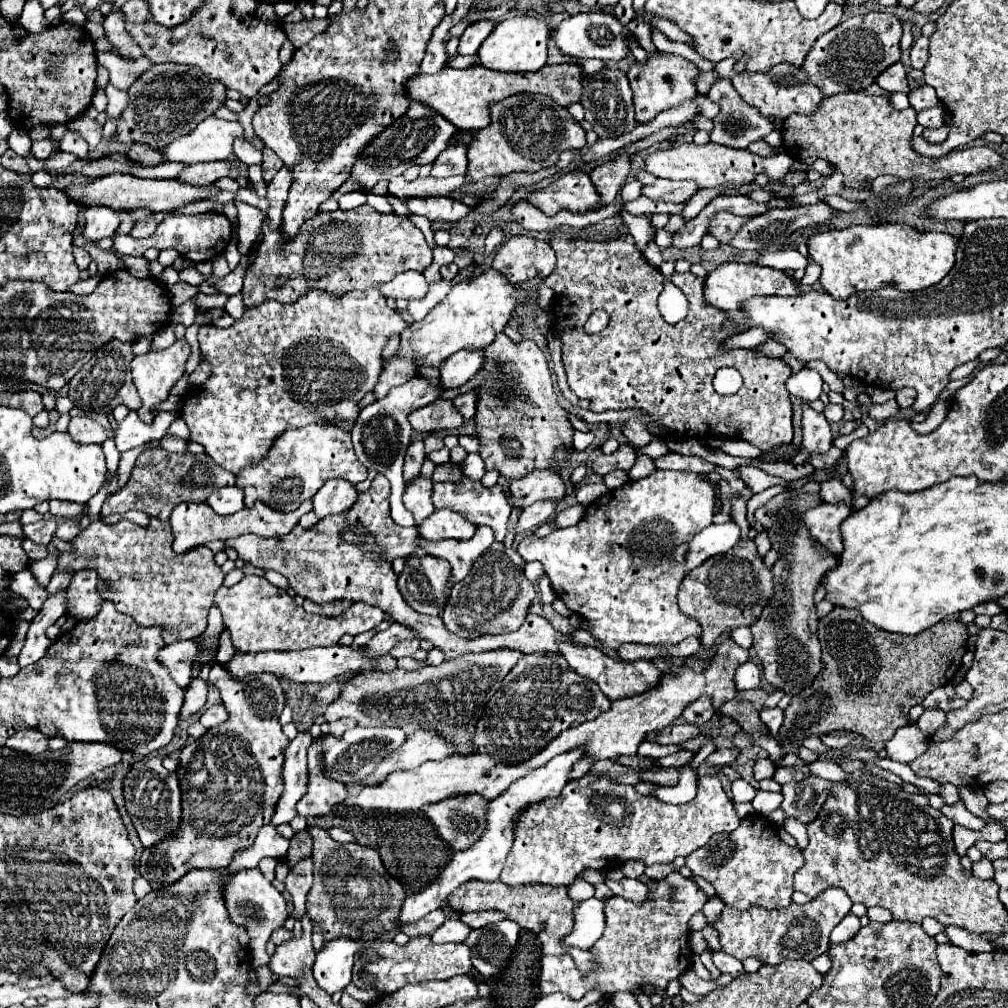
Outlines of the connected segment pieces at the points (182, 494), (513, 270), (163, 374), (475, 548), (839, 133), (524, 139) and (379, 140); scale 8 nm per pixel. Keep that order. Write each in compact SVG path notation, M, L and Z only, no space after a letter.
M145 450L137 456L135 468L127 486L111 494L103 502L101 514L123 514L127 510L141 510L149 516L155 516L163 522L169 520L171 510L181 502L205 502L207 496L215 488L233 486L235 476L223 468L219 468L207 454L173 454L167 450Z
M513 236L495 254L495 270L511 282L547 278L555 268L555 252L545 240Z
M185 338L175 340L169 348L135 356L131 362L133 384L143 404L159 404L169 398L175 382L185 374L191 346Z
M481 526L471 540L441 540L441 542L429 542L419 536L417 544L425 550L425 554L449 560L453 566L453 584L463 580L467 572L471 570L473 562L493 544L493 530L487 526Z
M845 92L823 100L809 116L787 116L783 120L783 148L791 158L805 164L813 164L817 158L827 160L843 172L845 184L855 190L867 190L871 180L883 174L893 174L901 182L923 180L927 184L939 184L953 174L981 174L1005 164L1003 156L989 146L951 150L939 158L921 156L911 146L915 126L917 120L911 106L895 110L883 96Z
M515 94L497 104L491 104L491 124L479 132L475 132L475 142L467 150L469 168L467 180L483 180L487 176L507 176L511 172L537 172L545 166L551 166L559 160L559 154L567 150L581 150L585 142L585 130L581 124L569 114L567 108L555 104L549 96L543 94Z
M413 100L407 114L401 116L399 120L395 120L395 124L387 126L365 148L365 152L361 154L361 158L357 160L357 164L353 168L353 176L359 178L359 182L363 186L367 186L367 190L371 192L371 188L383 178L403 174L411 166L431 164L447 148L447 142L451 140L455 130L457 128L451 122L443 120L443 116L439 116L439 112L435 112L433 108L427 108L425 104L419 104Z

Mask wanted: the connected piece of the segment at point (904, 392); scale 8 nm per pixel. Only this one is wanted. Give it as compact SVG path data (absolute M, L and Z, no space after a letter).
M901 388L901 390L897 390L897 404L901 406L901 408L911 408L913 406L913 402L915 402L915 396L917 396L917 392L913 390L913 388Z

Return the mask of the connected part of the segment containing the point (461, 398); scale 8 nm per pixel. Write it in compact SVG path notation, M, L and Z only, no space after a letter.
M475 392L457 394L457 396L453 398L453 404L455 404L455 408L461 412L461 416L463 416L465 420L469 420L469 418L473 418L473 416L475 416L475 402L477 402L477 396L475 396Z

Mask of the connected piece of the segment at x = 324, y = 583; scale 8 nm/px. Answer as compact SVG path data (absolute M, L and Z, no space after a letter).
M377 474L371 488L367 492L359 494L359 498L357 498L357 502L353 504L351 510L347 510L347 512L343 512L339 516L327 516L327 518L319 520L311 530L303 530L301 526L297 526L287 536L279 536L279 538L263 538L263 536L255 536L255 534L245 534L245 536L239 536L239 538L231 538L225 544L229 548L235 548L243 562L253 564L253 566L263 568L263 570L275 570L275 572L283 574L289 580L289 586L299 596L303 596L303 598L307 598L311 602L323 604L323 602L335 602L335 600L351 600L351 602L365 602L365 604L381 608L383 612L387 612L391 622L405 624L415 634L417 640L433 642L433 648L439 648L445 654L445 660L451 660L455 656L469 654L469 652L493 650L493 648L513 648L513 650L531 654L531 652L541 652L541 650L543 652L559 652L559 646L557 646L559 642L577 644L567 634L557 632L551 626L551 622L547 618L539 616L539 614L529 614L517 632L507 632L507 634L499 634L499 636L479 636L475 640L463 640L463 638L457 638L455 634L447 632L441 618L423 616L423 614L415 612L403 600L403 596L401 596L401 592L397 588L397 574L393 572L391 564L393 564L395 558L405 558L405 556L415 552L415 548L417 548L415 540L417 540L419 532L417 532L415 526L403 528L403 526L399 526L399 524L395 524L391 520L391 516L389 516L389 494L391 494L389 480L385 476L381 476L381 474Z

